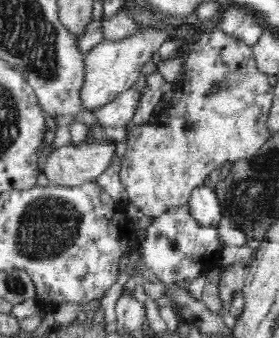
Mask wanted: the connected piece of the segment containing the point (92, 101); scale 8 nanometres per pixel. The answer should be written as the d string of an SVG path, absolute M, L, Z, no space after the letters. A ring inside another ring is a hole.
M151 27L146 30L148 30L148 33L132 37L132 39L124 39L124 41L110 43L110 41L105 40L85 53L85 80L80 88L79 95L82 113L96 114L96 111L100 111L102 107L110 105L119 93L134 85L141 67L146 61L150 60L151 49L160 47L164 39L167 38L162 31L156 31Z

